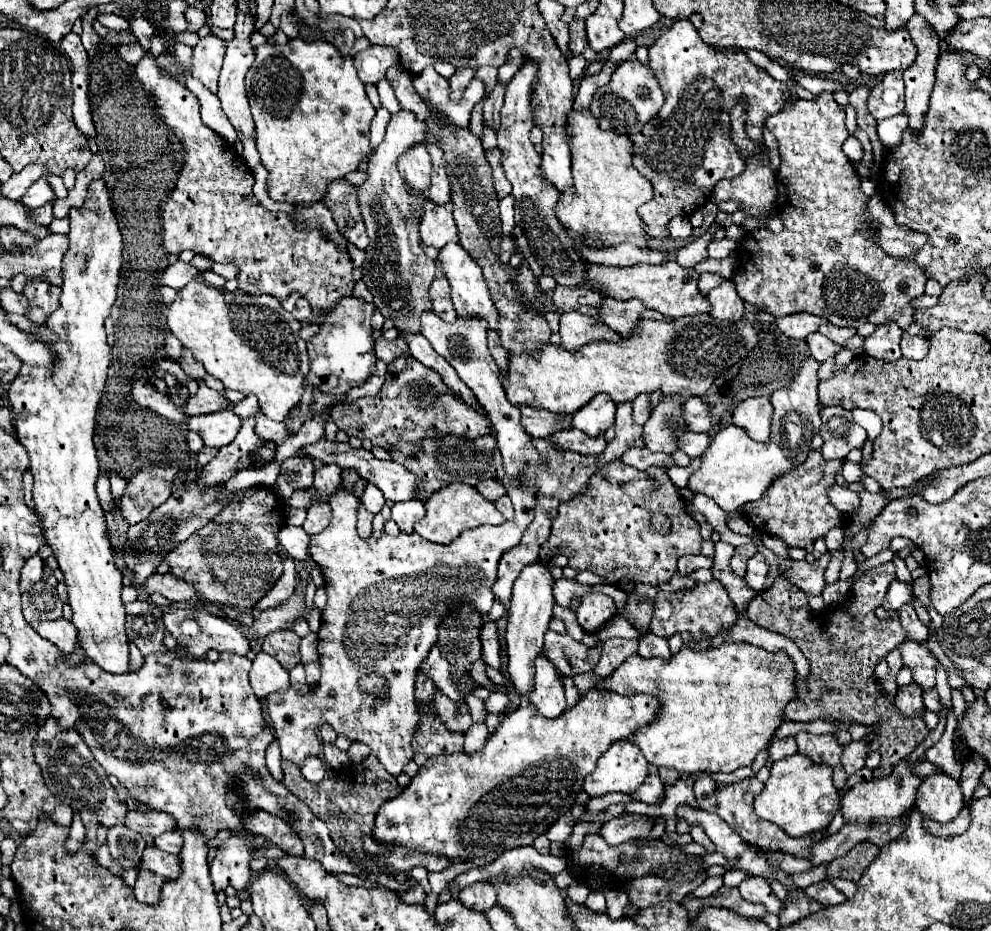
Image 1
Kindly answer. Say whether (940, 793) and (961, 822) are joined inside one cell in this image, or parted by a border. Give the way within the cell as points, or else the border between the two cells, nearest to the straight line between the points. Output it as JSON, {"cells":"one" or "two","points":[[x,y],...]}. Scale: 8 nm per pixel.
{"cells":"two","points":[[924,817],[941,824],[946,824],[959,816],[961,810],[966,807]]}

